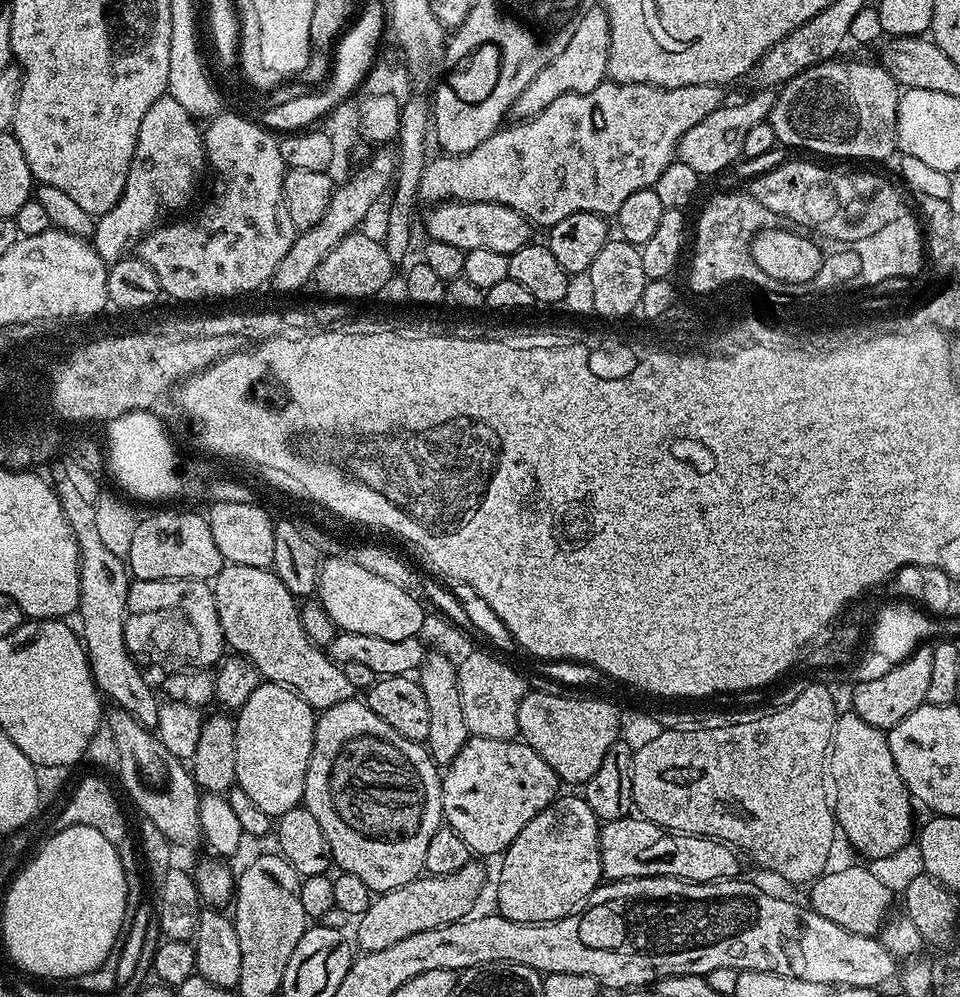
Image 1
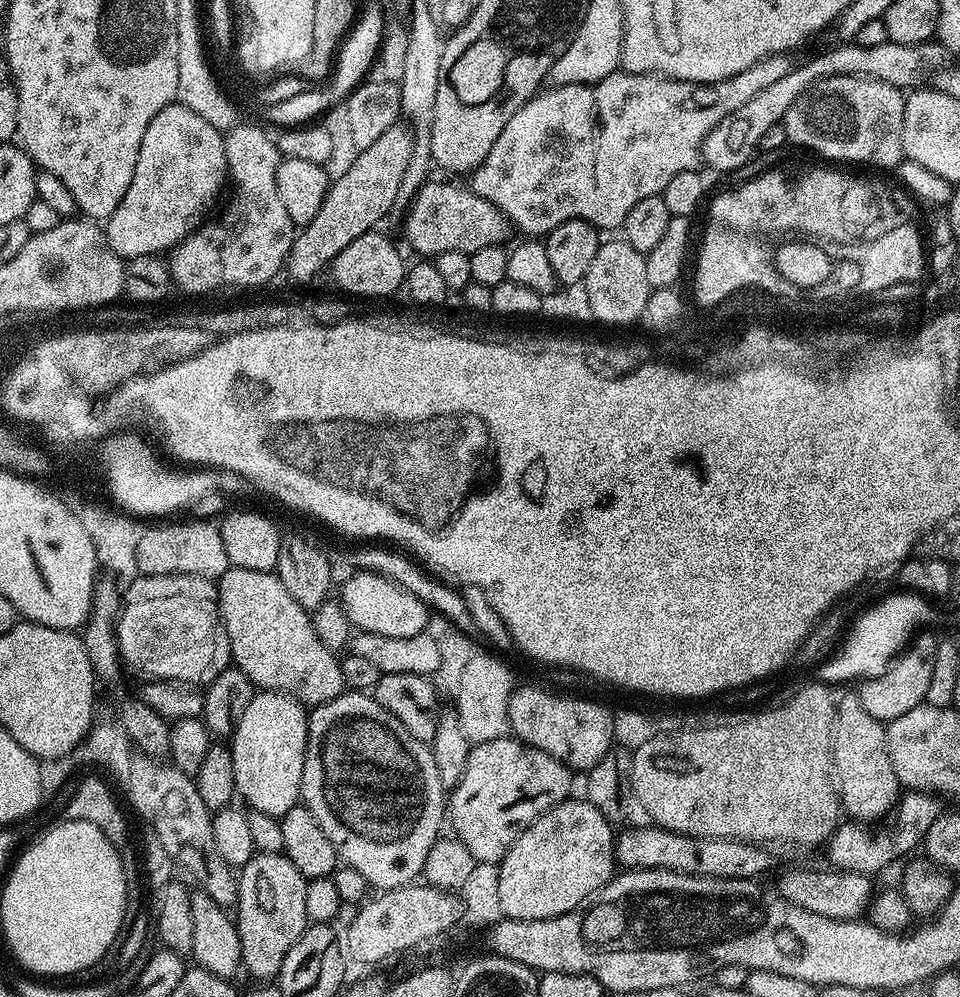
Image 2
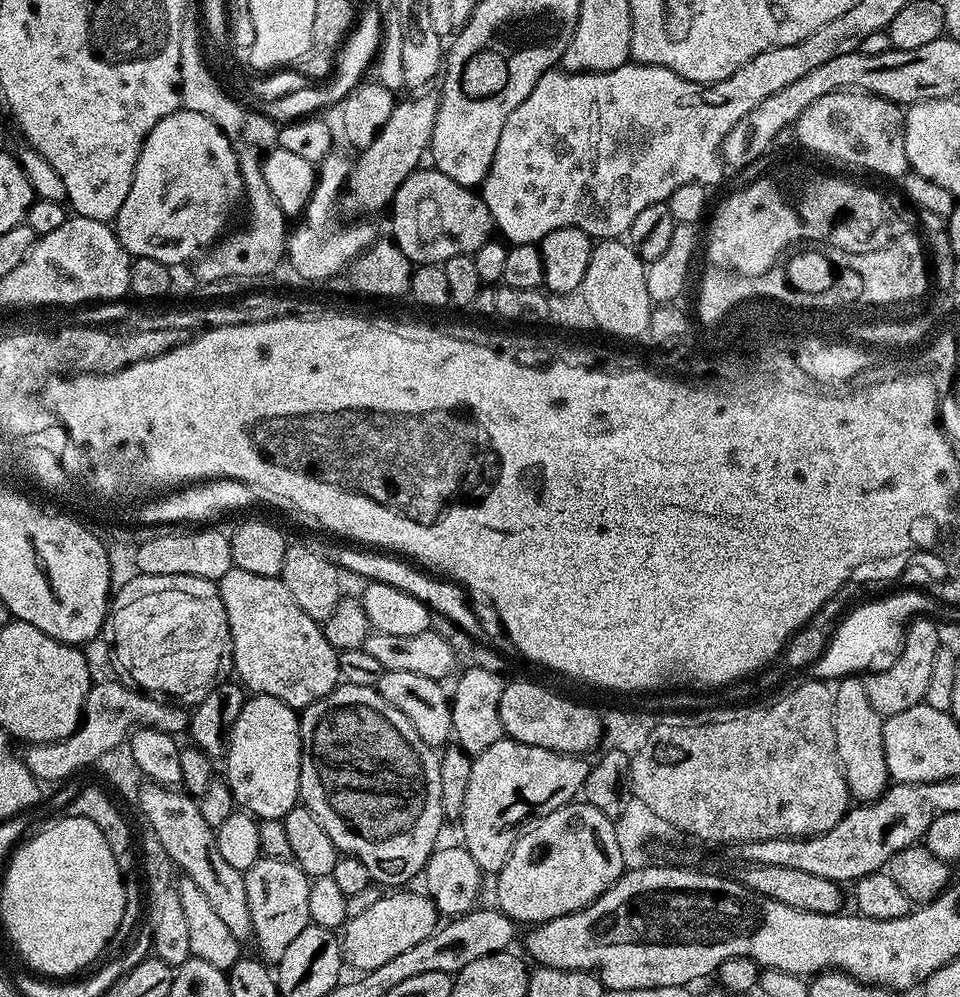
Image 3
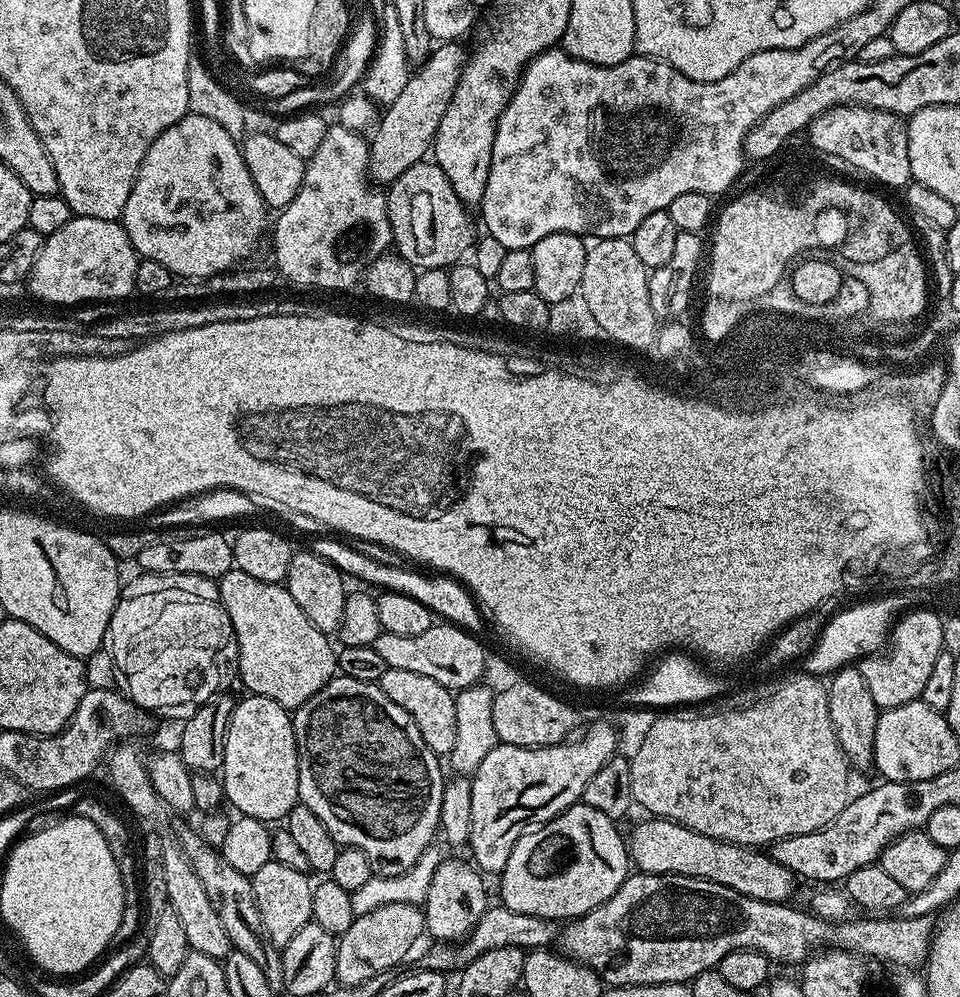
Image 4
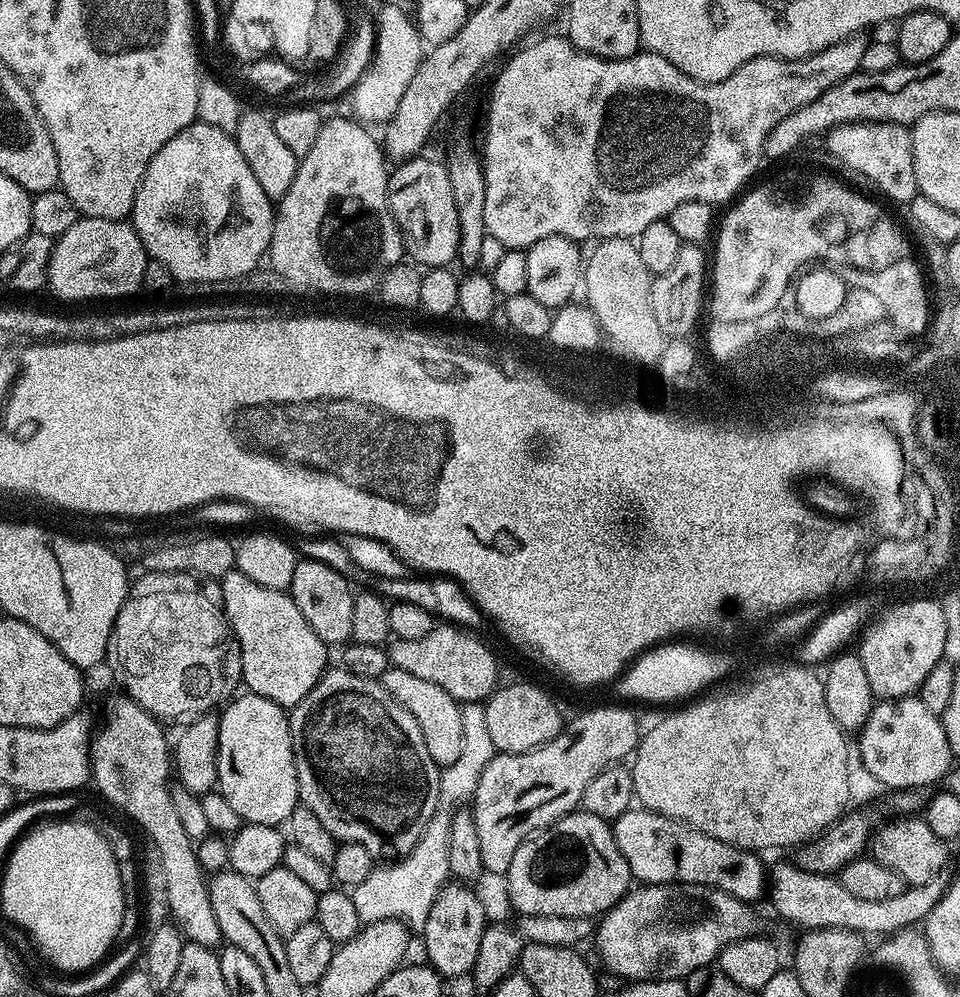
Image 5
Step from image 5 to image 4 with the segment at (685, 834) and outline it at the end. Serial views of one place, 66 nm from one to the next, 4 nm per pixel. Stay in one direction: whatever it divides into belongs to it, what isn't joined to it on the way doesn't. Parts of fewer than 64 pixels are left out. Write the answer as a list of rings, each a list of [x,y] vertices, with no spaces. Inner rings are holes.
[[[644,818],[641,824],[632,828],[632,833],[627,833],[626,843],[631,863],[639,871],[649,872],[655,876],[689,876],[690,878],[702,878],[710,882],[718,882],[718,886],[730,886],[730,890],[738,890],[738,894],[746,894],[746,898],[758,898],[762,902],[774,902],[775,904],[787,904],[793,898],[792,891],[798,885],[798,877],[786,866],[779,864],[767,851],[759,852],[759,847],[745,846],[740,842],[730,840],[715,840],[706,834],[698,834],[686,826],[676,824],[673,820],[661,820],[659,818]]]

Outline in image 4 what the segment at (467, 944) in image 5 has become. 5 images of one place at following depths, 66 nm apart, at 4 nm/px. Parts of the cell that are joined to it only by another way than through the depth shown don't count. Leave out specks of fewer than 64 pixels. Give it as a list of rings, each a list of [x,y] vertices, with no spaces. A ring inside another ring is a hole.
[[[441,859],[438,870],[434,874],[434,878],[430,882],[430,890],[426,894],[422,905],[424,914],[424,927],[427,935],[436,942],[459,942],[469,936],[474,930],[474,926],[478,926],[478,922],[482,918],[482,914],[488,911],[490,901],[488,901],[488,888],[484,885],[485,877],[467,859],[464,860],[448,860]]]

